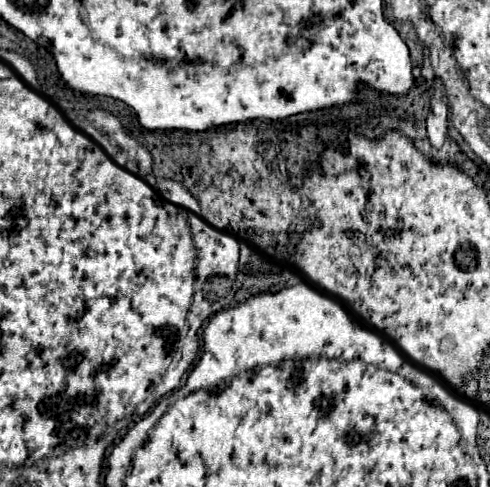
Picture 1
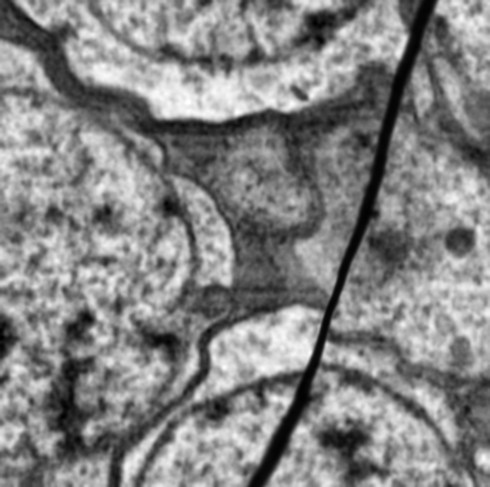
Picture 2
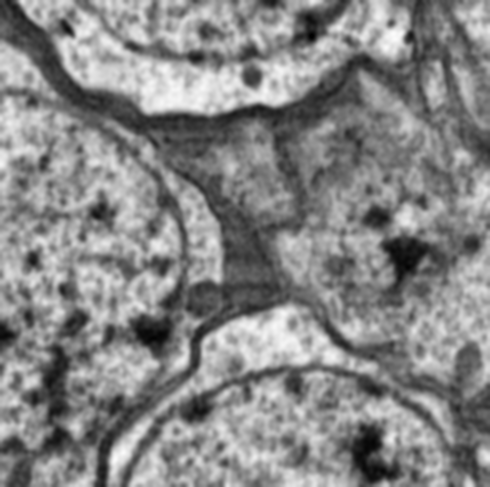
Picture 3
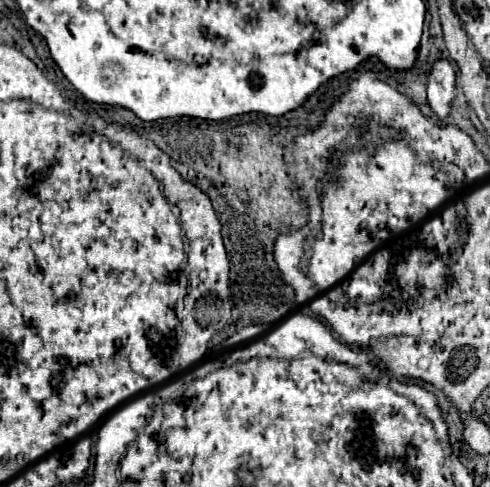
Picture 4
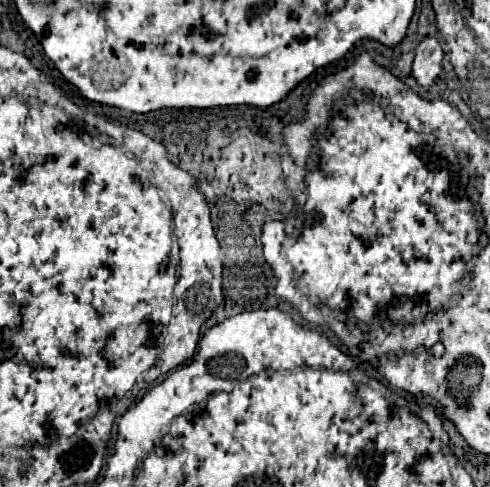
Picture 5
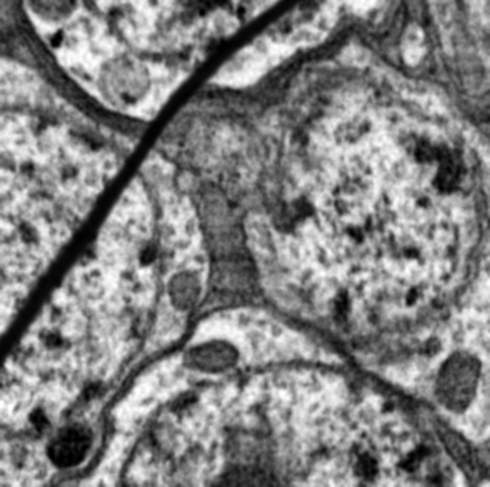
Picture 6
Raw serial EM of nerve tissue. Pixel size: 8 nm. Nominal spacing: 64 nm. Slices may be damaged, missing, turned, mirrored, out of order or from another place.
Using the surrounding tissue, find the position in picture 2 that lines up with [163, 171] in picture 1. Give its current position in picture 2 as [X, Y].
[177, 167]

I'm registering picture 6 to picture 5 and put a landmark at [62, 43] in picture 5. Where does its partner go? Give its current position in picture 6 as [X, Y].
[74, 52]

